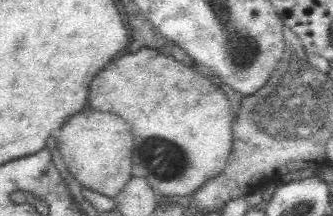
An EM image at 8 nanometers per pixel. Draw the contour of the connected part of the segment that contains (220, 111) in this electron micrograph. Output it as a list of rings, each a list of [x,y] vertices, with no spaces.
[[[141,48],[135,54],[125,53],[125,56],[121,54],[121,58],[111,60],[92,82],[88,104],[101,112],[119,114],[133,128],[135,150],[132,176],[143,177],[158,194],[193,195],[206,180],[218,176],[226,167],[233,148],[232,126],[235,115],[231,114],[231,106],[223,90],[199,72],[193,72],[191,68],[159,54],[157,50]]]

